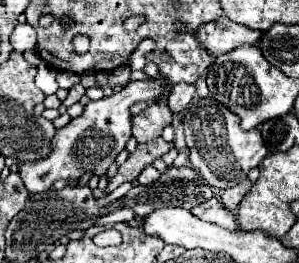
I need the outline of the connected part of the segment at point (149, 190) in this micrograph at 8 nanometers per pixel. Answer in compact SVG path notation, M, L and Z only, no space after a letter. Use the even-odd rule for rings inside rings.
M169 167L157 185L137 185L125 197L125 207L133 209L139 217L161 207L185 207L193 209L213 197L209 185L201 181L201 175L191 167Z

